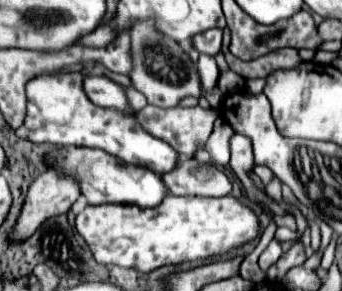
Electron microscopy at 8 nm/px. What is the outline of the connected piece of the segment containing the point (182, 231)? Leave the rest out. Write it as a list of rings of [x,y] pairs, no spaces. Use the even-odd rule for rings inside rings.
[[[166,196],[162,204],[156,208],[138,208],[134,204],[100,204],[86,206],[76,216],[76,230],[90,246],[94,258],[100,264],[118,264],[124,268],[136,268],[140,272],[152,272],[166,264],[184,264],[206,258],[222,258],[230,252],[242,248],[244,244],[256,240],[260,236],[260,220],[254,210],[244,206],[234,196],[224,198],[180,198]]]

